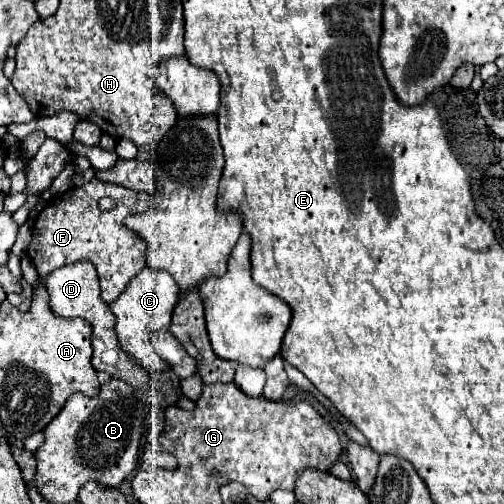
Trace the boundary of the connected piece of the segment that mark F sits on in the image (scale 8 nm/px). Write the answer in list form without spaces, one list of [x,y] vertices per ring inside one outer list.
[[[92,179],[80,187],[74,187],[62,197],[52,199],[34,221],[32,241],[28,245],[28,257],[44,279],[58,267],[90,261],[94,263],[100,279],[100,295],[110,305],[128,287],[128,283],[146,265],[146,243],[124,227],[124,219],[134,213],[144,213],[152,207],[152,199],[146,193],[134,193],[114,183]]]

